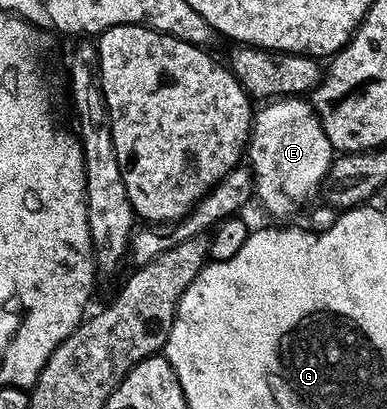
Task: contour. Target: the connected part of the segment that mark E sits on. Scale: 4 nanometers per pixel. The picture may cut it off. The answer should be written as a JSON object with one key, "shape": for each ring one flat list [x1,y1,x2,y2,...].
{"shape":[[301,96,271,100,262,110,253,114,250,123,250,143,248,146,248,168,254,174,254,192,259,201,274,217,290,217,310,196,314,188,321,186,329,178,330,166,334,164,336,150,324,135,322,121,314,114,309,100]]}

